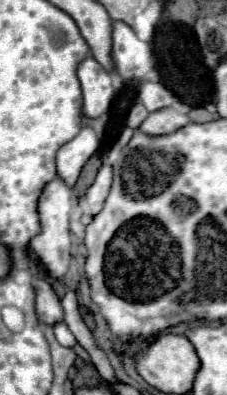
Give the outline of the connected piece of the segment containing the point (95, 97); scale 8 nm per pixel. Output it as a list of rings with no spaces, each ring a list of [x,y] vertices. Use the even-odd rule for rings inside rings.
[[[87,57],[79,65],[79,81],[83,89],[83,115],[89,119],[97,119],[107,113],[111,99],[115,95],[111,73],[107,73],[93,57]]]

